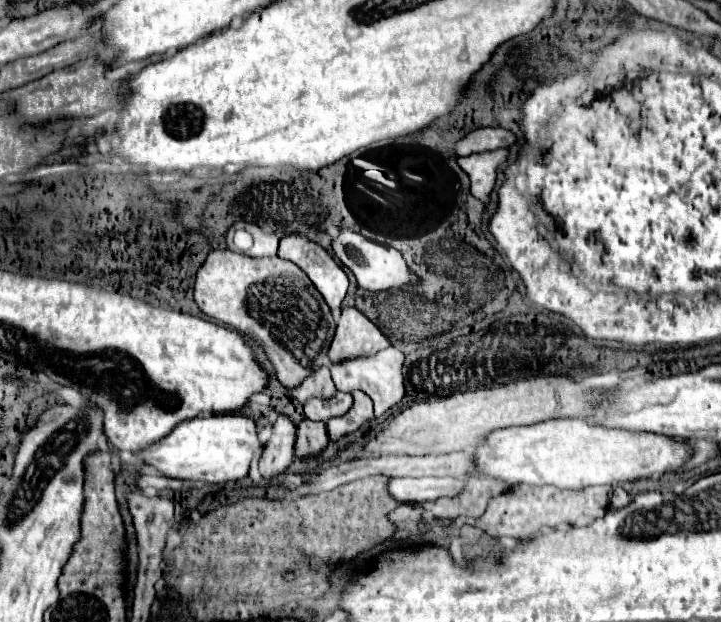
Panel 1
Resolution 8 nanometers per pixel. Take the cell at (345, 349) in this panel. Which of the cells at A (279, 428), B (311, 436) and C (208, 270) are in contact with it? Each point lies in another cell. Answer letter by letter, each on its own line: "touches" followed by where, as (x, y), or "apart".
A: apart
B: apart
C: touches (332, 338)

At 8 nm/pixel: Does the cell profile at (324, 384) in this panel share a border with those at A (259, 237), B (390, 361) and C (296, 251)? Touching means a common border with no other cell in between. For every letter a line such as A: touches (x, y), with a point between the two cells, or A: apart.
A: apart
B: touches (331, 376)
C: apart

